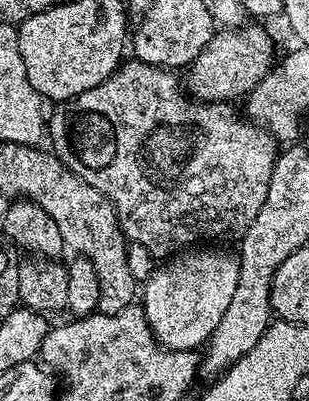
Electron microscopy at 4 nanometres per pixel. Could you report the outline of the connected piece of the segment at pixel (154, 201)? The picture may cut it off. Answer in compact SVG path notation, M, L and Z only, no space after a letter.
M129 59L117 66L117 70L99 87L91 87L91 91L83 91L72 101L60 102L59 107L47 121L47 137L53 140L52 152L57 158L77 176L95 187L105 197L109 198L117 209L117 218L126 238L132 244L147 247L154 258L165 259L178 251L188 250L198 243L209 243L212 237L240 238L241 234L251 227L255 215L259 215L259 207L267 199L267 191L271 183L273 168L279 156L279 142L263 124L250 120L249 117L237 114L234 106L227 101L199 101L194 99L184 88L177 86L178 75L172 68L162 68L136 59Z

